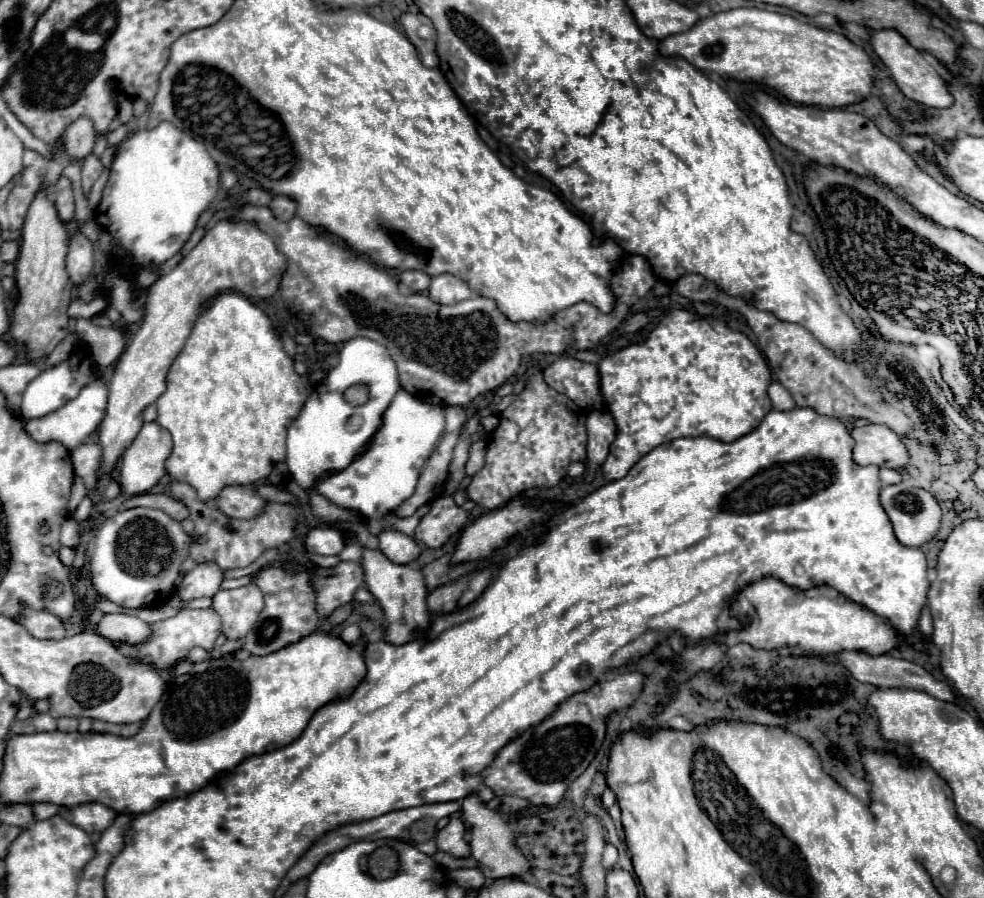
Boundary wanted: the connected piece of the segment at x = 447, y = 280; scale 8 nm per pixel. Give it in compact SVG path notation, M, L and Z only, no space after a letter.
M442 273L442 275L432 277L432 285L428 289L428 295L436 303L452 305L452 303L460 303L460 301L468 299L472 295L472 289L468 287L466 281L456 279L450 273Z

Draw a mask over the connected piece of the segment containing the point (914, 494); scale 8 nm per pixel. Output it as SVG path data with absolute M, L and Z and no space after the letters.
M908 483L888 485L880 493L880 501L882 501L882 507L888 513L892 525L894 525L894 533L896 533L896 537L898 537L898 541L902 545L906 545L906 547L922 547L924 543L932 541L938 535L942 509L938 505L938 501L934 499L934 495L928 493L926 489L912 487Z

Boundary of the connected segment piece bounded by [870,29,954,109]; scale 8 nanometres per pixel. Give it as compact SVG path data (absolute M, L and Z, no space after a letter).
M884 29L884 31L870 31L870 43L876 51L876 55L882 59L882 63L890 69L892 79L896 81L896 85L900 87L900 91L910 97L912 101L918 101L922 105L928 107L936 107L936 109L944 109L954 105L954 97L950 95L946 81L938 75L938 71L926 61L924 53L920 53L918 49L914 49L912 45L906 43L906 39L894 31L894 29Z

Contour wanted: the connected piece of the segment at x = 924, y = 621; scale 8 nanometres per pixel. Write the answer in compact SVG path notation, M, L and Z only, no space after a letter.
M924 607L922 613L920 613L920 621L918 621L918 629L920 629L920 635L928 637L932 635L932 621L930 621L930 609Z

